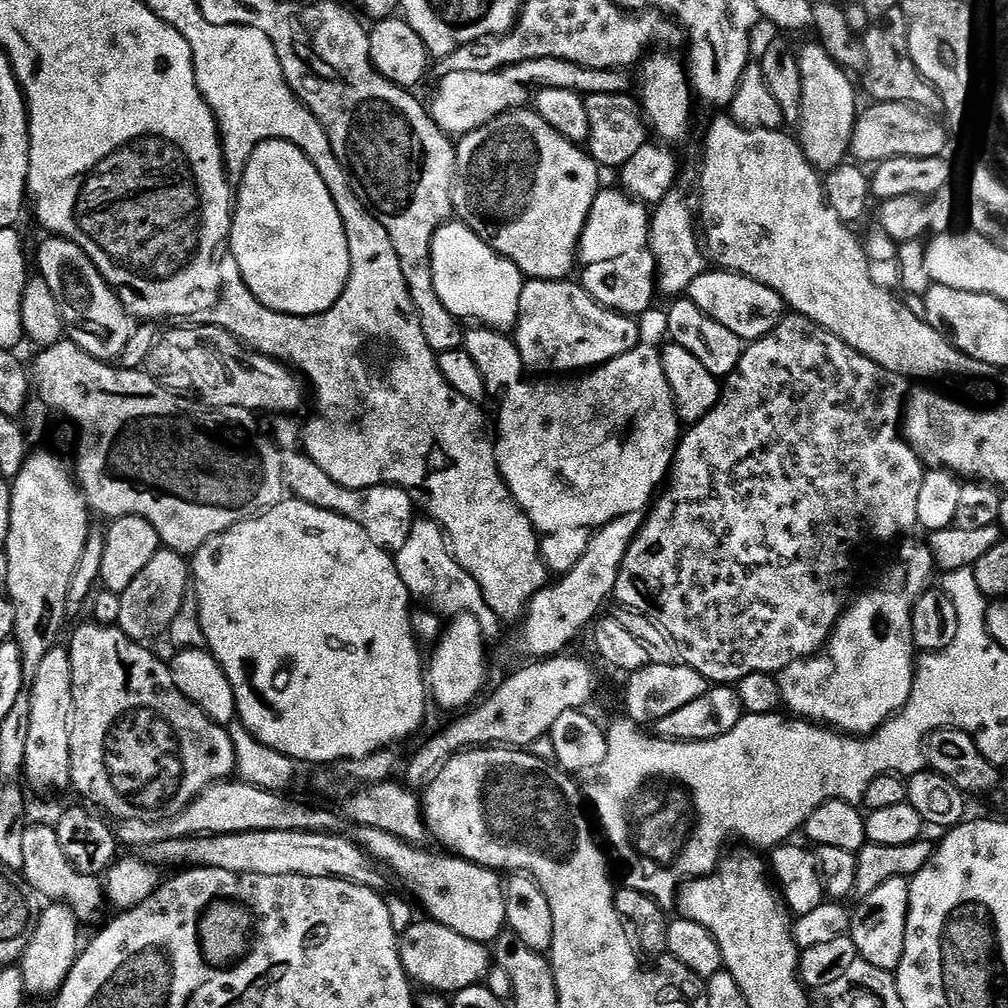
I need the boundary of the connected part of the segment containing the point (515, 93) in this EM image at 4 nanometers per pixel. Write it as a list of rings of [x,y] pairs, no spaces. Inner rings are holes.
[[[467,70],[461,73],[446,73],[439,79],[436,93],[432,96],[432,104],[430,103],[430,115],[433,122],[452,138],[470,134],[504,112],[523,109],[530,100],[529,89],[514,82],[514,78],[510,78],[504,70],[490,73]]]

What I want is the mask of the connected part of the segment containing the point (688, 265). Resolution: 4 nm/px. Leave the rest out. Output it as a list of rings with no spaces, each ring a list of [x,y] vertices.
[[[669,194],[651,209],[646,243],[648,251],[656,259],[655,283],[661,293],[664,291],[671,298],[685,293],[690,282],[694,282],[694,278],[698,278],[706,270],[706,252],[698,239],[693,209],[691,212],[687,202],[676,195]]]

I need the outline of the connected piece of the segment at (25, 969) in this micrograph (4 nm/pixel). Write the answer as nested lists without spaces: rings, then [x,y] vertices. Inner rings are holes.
[[[55,902],[47,905],[44,913],[37,915],[31,929],[24,955],[18,961],[18,967],[24,979],[24,990],[29,997],[40,995],[55,997],[66,982],[76,957],[82,948],[80,928],[76,916],[64,904]]]

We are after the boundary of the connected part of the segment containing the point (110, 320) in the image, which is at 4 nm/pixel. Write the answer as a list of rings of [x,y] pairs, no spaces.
[[[64,236],[47,237],[36,260],[40,263],[38,274],[46,278],[46,286],[54,290],[54,298],[64,319],[67,339],[95,360],[114,362],[126,349],[127,340],[134,329],[133,317],[116,296],[116,291],[102,278],[91,258],[73,240]]]

